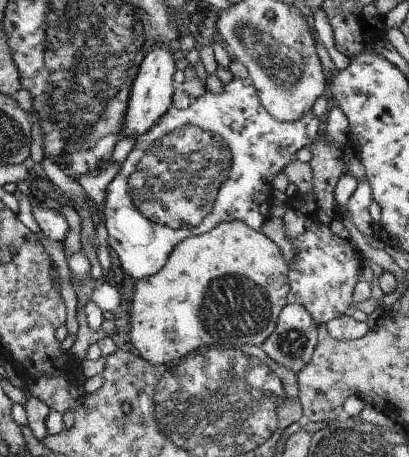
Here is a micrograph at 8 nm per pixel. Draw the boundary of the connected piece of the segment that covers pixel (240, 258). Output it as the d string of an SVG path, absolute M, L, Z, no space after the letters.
M221 222L205 233L181 240L157 273L137 278L129 309L128 336L138 356L152 366L181 359L198 347L209 345L259 347L273 331L288 291L288 265L278 247L245 222Z

